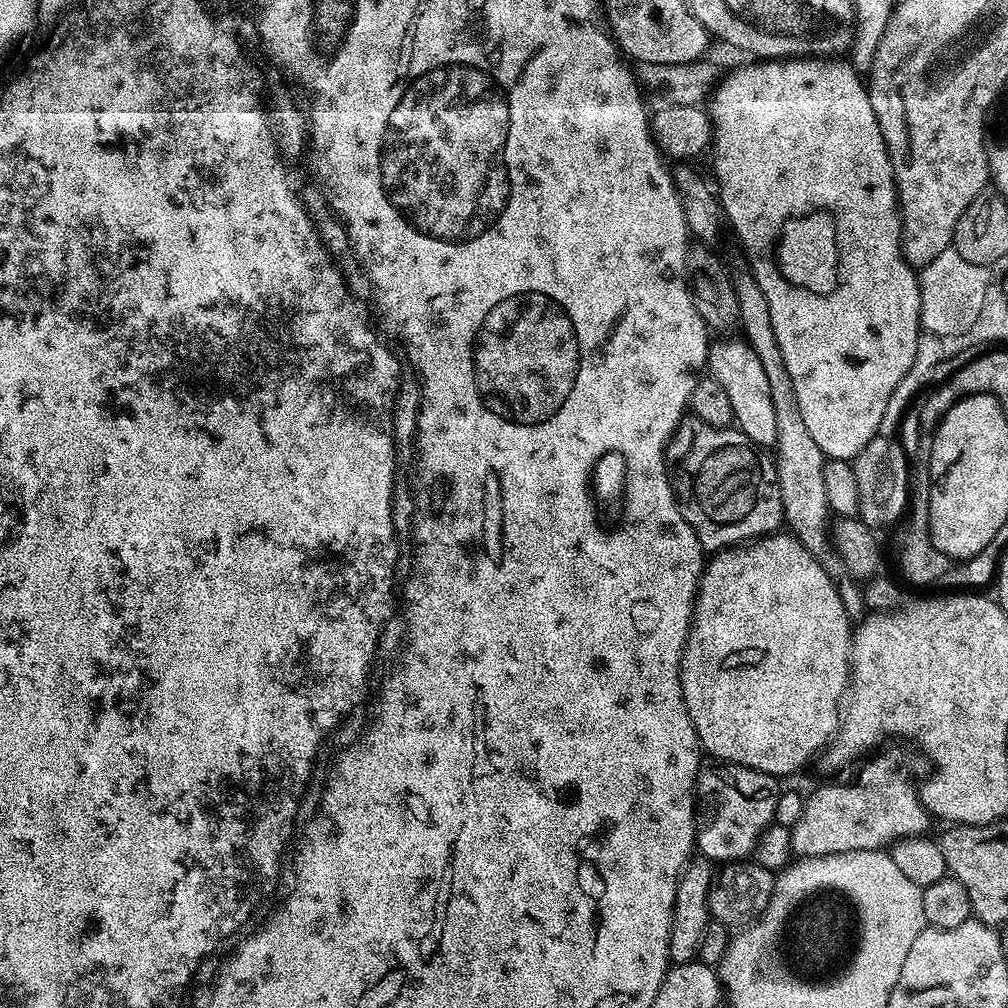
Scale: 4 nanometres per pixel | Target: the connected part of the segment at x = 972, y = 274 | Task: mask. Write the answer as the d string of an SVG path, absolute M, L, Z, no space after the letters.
M950 247L938 254L918 274L921 327L936 336L944 332L944 337L966 330L981 309L985 289L993 283L991 272L987 265L966 261L956 248Z

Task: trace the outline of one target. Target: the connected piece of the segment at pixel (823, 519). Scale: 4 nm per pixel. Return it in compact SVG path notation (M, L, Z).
M744 316L739 327L744 328L743 339L758 354L762 370L770 381L770 398L774 398L774 422L778 422L778 434L774 451L776 451L776 468L780 471L778 487L784 499L784 518L791 535L800 540L806 550L820 554L830 544L830 513L826 502L826 482L824 466L826 457L818 442L810 435L810 429L802 418L802 406L798 406L798 394L794 394L794 382L790 382L790 370L782 362L782 350L778 350L778 338L774 338L774 326L768 328L770 316Z

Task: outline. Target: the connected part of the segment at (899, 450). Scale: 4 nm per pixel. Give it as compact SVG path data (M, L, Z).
M875 436L854 458L854 478L858 478L860 499L859 519L867 528L891 529L905 515L909 507L910 461L899 439L891 436Z

